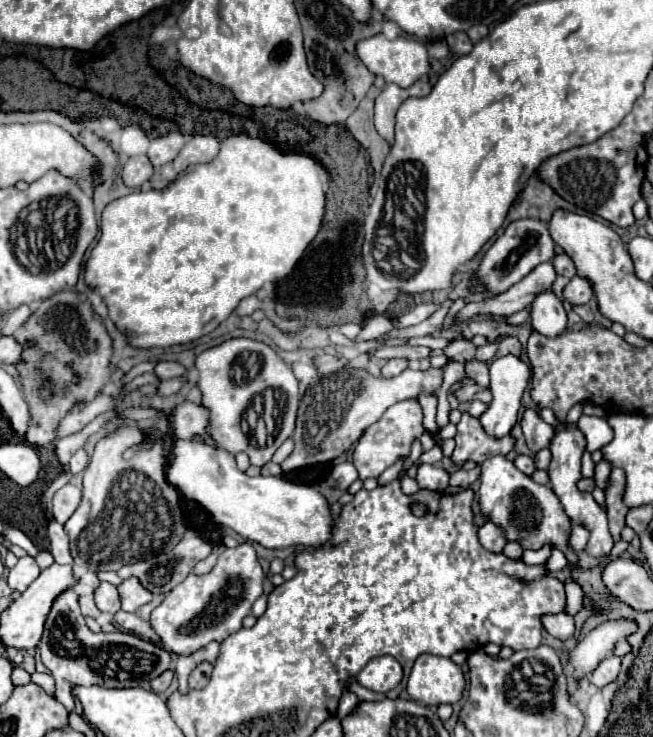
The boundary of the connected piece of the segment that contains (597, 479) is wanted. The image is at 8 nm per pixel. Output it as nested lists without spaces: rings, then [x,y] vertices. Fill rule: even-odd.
[[[602,459],[600,463],[596,463],[596,469],[594,469],[594,483],[600,487],[600,489],[606,489],[608,483],[610,483],[610,471],[612,471],[612,465]]]

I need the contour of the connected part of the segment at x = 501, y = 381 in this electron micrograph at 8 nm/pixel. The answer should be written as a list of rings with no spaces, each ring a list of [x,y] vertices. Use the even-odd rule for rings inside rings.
[[[504,355],[504,357],[498,357],[492,361],[492,365],[490,365],[490,389],[494,393],[494,399],[492,399],[490,407],[480,417],[480,423],[486,429],[486,433],[496,435],[496,437],[510,433],[510,429],[518,421],[518,413],[522,407],[522,403],[520,403],[522,393],[524,393],[528,381],[530,381],[530,367],[520,357]]]

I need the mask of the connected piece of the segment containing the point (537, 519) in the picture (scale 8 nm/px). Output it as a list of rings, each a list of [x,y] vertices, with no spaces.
[[[504,455],[486,459],[482,463],[482,485],[478,495],[482,513],[506,531],[508,541],[520,541],[524,549],[540,549],[544,543],[558,545],[568,557],[568,563],[576,563],[576,555],[568,547],[570,519],[562,503],[552,489],[548,489],[546,485],[538,485],[528,475],[520,473],[514,461],[506,459]]]

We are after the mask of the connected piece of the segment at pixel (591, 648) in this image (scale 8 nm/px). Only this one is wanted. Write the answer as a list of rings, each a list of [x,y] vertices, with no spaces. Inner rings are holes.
[[[626,619],[606,621],[600,627],[592,629],[586,639],[582,639],[570,653],[572,665],[572,679],[588,675],[604,657],[608,657],[614,649],[614,643],[620,637],[634,633],[636,625]]]

